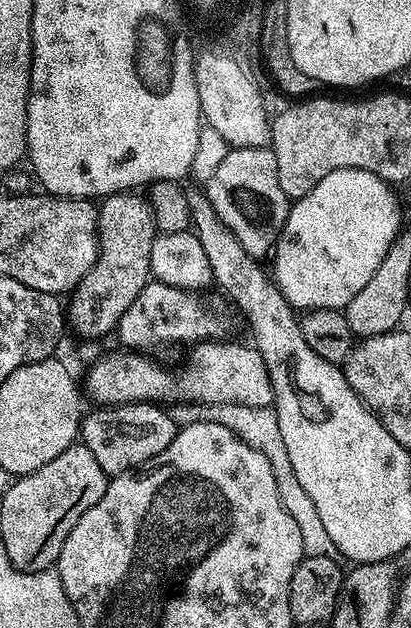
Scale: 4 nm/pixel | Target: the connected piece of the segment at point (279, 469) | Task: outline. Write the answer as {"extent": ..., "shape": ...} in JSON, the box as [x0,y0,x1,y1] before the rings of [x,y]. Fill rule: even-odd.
{"extent":[194,402,339,559],"shape":[[[225,402],[200,404],[195,408],[197,409],[194,414],[195,421],[213,422],[222,424],[222,428],[230,428],[234,436],[238,436],[246,444],[250,444],[250,448],[262,452],[262,456],[270,460],[270,468],[274,468],[274,480],[278,480],[278,496],[282,496],[282,504],[286,504],[286,512],[290,512],[290,516],[294,516],[295,522],[298,523],[305,555],[339,559],[338,548],[334,540],[330,540],[326,527],[318,516],[318,511],[314,509],[314,503],[310,501],[310,496],[306,496],[306,488],[302,488],[302,484],[298,484],[298,476],[294,476],[290,455],[286,453],[286,444],[282,441],[282,431],[278,428],[275,409],[272,406],[246,408],[246,404],[226,404]]]}

